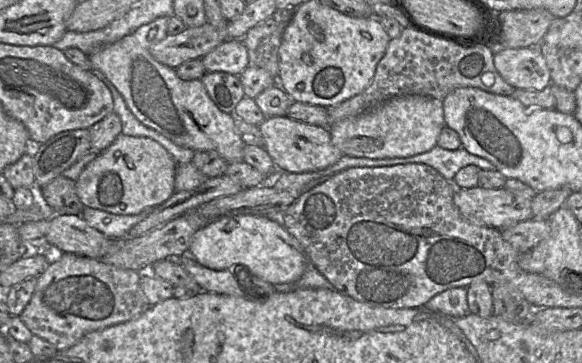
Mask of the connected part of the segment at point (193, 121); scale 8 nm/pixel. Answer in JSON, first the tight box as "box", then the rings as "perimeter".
{"box":[88,17,245,164],"perimeter":[[[159,17],[122,39],[96,49],[88,56],[91,70],[111,82],[142,124],[175,144],[195,152],[215,151],[229,164],[244,161],[245,143],[235,127],[234,114],[225,113],[216,106],[200,79],[182,80],[175,69],[152,57],[151,46],[168,35],[169,18]]]}

